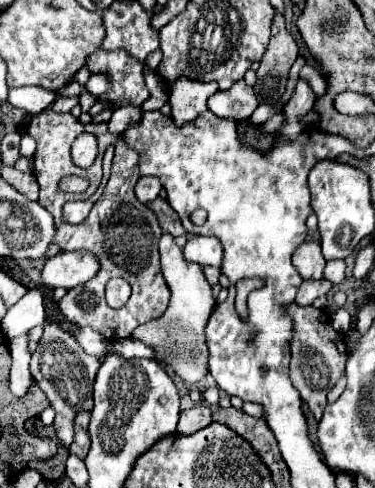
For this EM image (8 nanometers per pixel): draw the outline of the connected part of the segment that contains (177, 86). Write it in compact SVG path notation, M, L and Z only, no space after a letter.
M181 77L177 83L171 85L171 95L169 95L171 119L179 127L197 119L207 109L207 99L217 89L219 89L217 83L199 83L199 81Z

